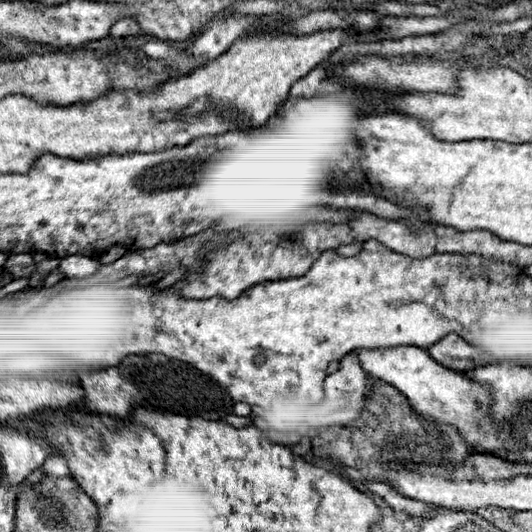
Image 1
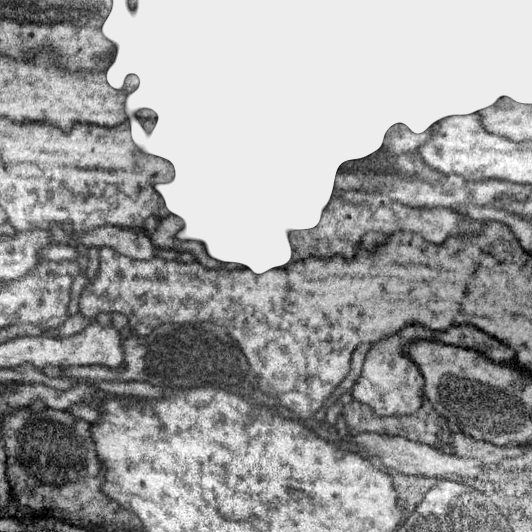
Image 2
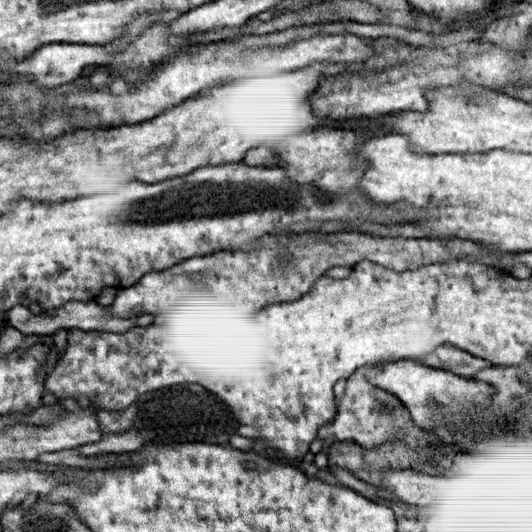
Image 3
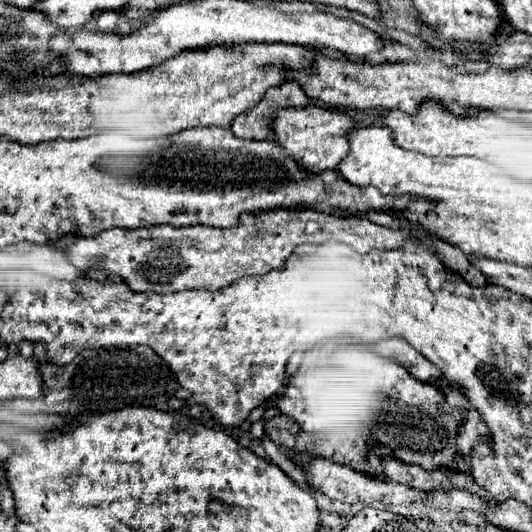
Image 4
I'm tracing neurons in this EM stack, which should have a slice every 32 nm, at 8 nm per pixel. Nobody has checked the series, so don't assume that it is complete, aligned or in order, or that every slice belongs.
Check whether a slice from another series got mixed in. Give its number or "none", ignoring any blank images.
none

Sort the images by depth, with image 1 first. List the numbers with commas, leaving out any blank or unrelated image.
1, 3, 4, 2

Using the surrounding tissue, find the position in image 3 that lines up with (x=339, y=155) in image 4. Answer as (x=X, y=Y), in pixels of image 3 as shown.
(x=362, y=171)

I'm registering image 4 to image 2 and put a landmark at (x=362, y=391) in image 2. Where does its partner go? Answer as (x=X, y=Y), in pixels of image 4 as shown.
(x=291, y=404)

